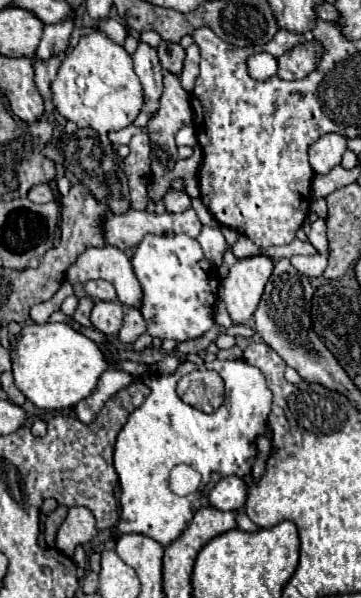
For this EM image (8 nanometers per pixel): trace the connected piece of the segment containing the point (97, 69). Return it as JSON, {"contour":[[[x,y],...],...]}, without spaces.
{"contour":[[[100,30],[82,36],[74,50],[66,54],[52,82],[52,94],[56,110],[66,120],[74,122],[78,128],[92,128],[100,134],[130,126],[144,104],[142,84],[132,68],[130,54]]]}

